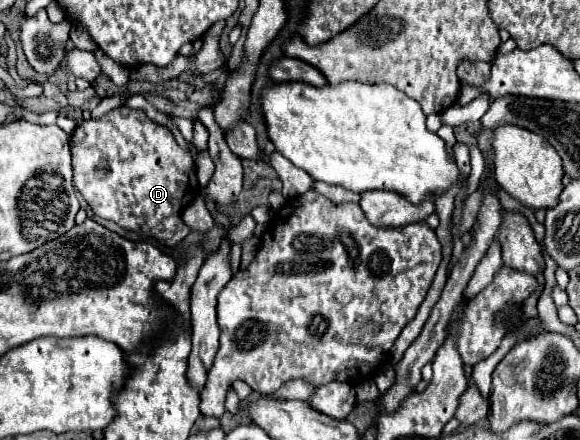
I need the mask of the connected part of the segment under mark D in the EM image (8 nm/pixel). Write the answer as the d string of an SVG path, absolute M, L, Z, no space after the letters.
M119 107L109 111L101 119L89 119L77 125L71 137L71 155L75 187L81 191L83 199L89 203L95 215L111 219L127 231L155 237L167 247L175 247L189 233L189 227L183 223L181 213L199 195L197 167L193 153L189 149L183 149L175 141L171 129L167 129L165 125L151 121L143 111Z

